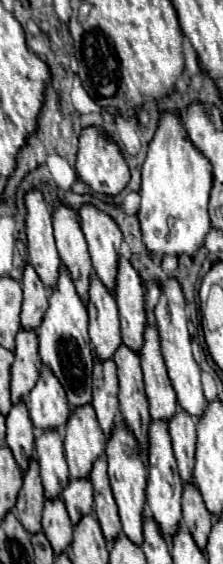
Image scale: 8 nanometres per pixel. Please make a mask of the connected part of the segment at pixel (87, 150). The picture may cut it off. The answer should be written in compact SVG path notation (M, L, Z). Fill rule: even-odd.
M88 127L80 135L80 149L78 149L78 159L76 159L76 175L80 181L84 181L92 193L102 193L102 195L118 195L130 181L130 171L126 165L126 159L120 151L120 147L112 141L108 141L98 127Z

